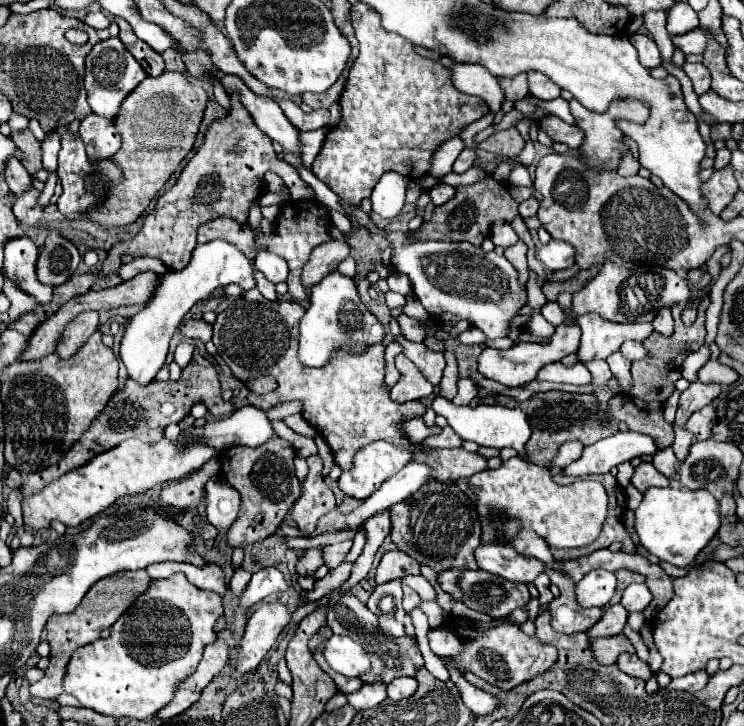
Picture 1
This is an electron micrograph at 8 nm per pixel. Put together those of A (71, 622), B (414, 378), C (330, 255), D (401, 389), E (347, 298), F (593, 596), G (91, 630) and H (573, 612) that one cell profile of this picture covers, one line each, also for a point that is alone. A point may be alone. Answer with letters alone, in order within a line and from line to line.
A G
B D
C
E
F
H

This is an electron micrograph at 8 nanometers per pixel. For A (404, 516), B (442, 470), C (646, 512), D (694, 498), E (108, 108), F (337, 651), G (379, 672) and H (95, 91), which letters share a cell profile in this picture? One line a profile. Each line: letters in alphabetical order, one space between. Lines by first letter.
A
B
C D
E H
F
G

